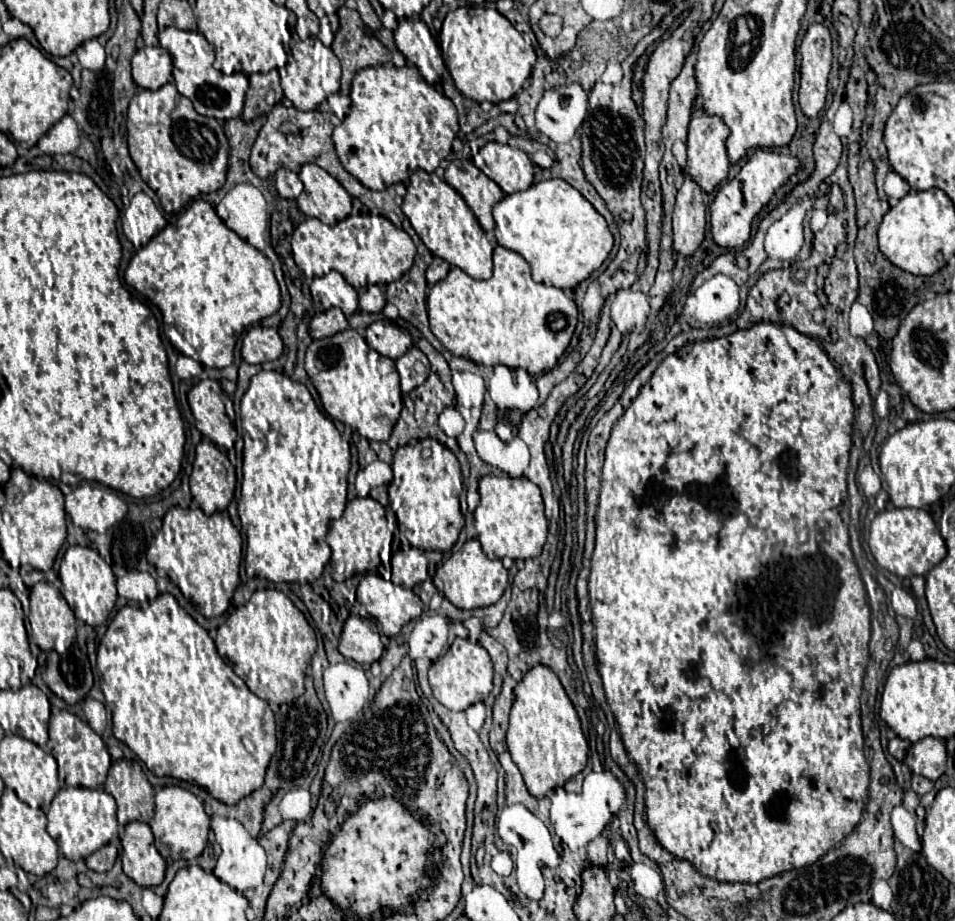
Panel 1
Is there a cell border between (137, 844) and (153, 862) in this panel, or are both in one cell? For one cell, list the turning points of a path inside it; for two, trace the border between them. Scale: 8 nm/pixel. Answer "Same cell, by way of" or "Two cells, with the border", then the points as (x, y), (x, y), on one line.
Same cell, by way of (146, 853)

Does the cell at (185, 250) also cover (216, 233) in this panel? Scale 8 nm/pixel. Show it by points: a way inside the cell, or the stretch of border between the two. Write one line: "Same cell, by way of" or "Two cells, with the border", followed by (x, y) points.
Same cell, by way of (192, 254)

